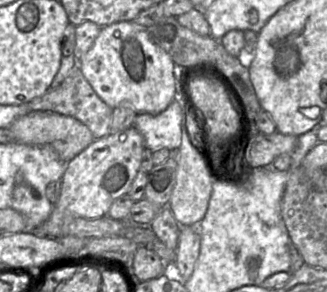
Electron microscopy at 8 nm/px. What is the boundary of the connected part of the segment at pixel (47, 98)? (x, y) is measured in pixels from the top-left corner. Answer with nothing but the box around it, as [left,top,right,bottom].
[28,67,113,139]

